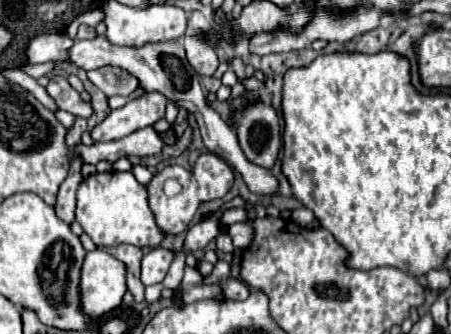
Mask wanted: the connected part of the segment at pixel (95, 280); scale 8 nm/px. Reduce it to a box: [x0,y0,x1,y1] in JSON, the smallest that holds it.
[79,250,127,318]

